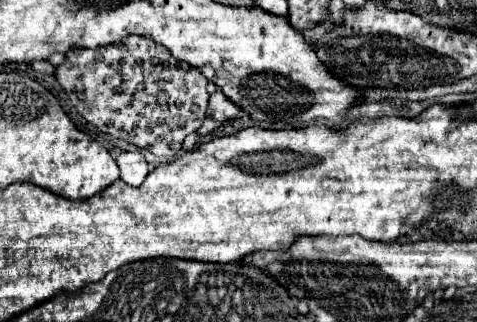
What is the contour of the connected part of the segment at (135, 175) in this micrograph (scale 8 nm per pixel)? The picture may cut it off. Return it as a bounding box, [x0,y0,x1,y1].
[117,152,149,186]

